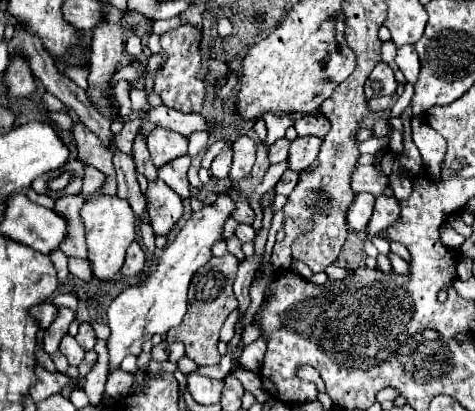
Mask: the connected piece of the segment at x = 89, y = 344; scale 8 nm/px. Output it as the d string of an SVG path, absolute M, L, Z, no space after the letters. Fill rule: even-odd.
M83 323L83 325L79 327L79 333L77 333L75 339L77 339L77 343L83 347L83 351L93 351L93 347L95 347L95 331L93 331L91 325Z

